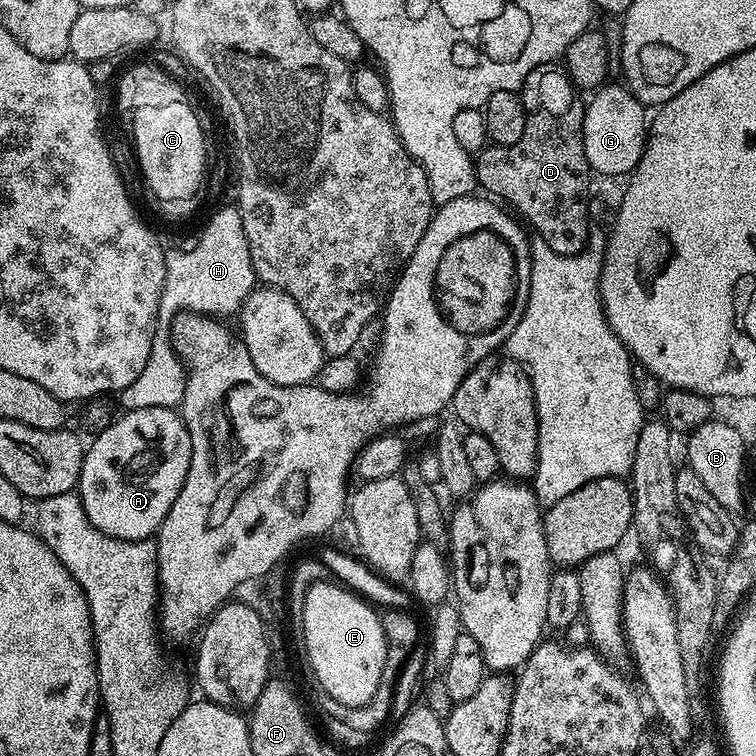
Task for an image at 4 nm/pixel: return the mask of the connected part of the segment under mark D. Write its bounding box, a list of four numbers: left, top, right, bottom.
[474,63,590,256]

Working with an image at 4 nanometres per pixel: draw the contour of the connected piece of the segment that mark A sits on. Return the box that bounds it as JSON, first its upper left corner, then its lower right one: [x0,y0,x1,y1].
[78,408,192,540]

